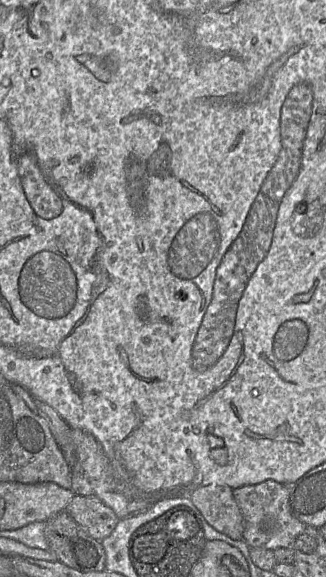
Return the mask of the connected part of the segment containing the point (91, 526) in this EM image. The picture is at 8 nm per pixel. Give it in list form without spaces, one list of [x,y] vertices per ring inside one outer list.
[[[75,495],[65,511],[88,535],[100,542],[113,532],[120,520],[97,497]]]

